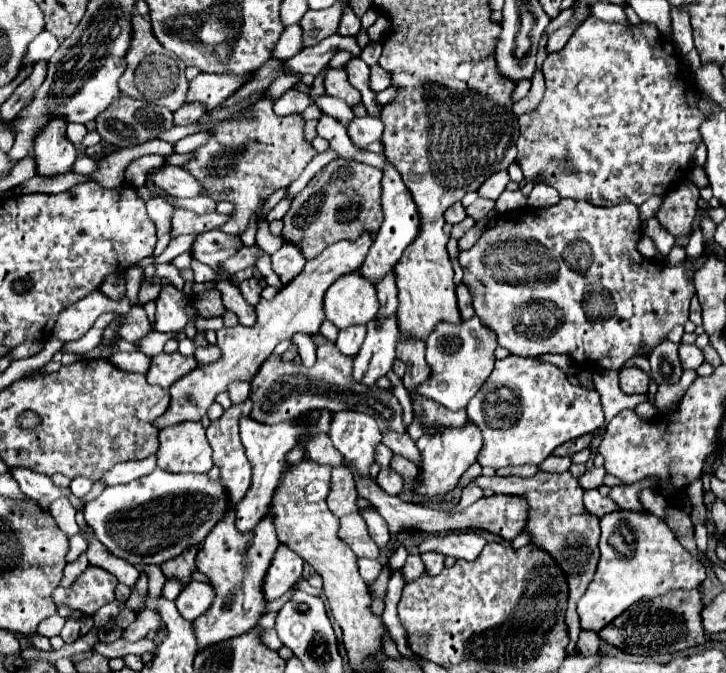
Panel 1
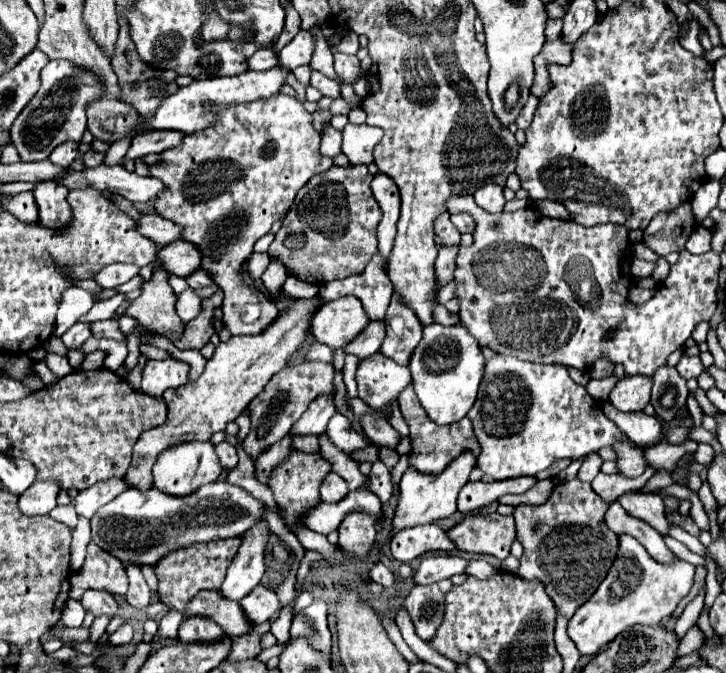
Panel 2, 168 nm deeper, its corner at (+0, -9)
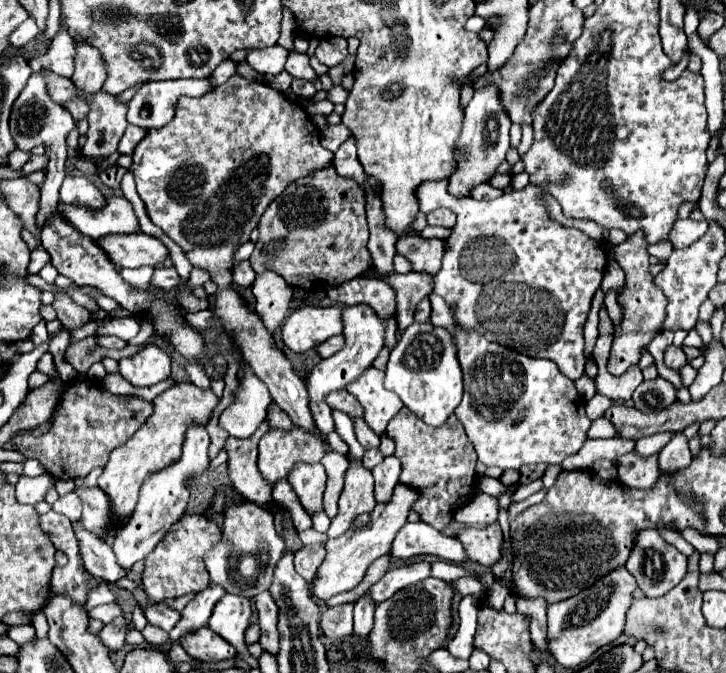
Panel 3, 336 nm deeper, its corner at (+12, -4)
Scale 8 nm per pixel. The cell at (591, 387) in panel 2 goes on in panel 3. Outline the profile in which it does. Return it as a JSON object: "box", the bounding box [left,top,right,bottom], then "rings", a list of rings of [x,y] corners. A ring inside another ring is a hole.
{"box":[608,232,666,376],"rings":[[[640,232],[636,236],[630,236],[626,242],[616,246],[616,262],[622,266],[626,274],[624,286],[618,290],[618,304],[622,308],[622,322],[614,326],[614,342],[610,348],[608,358],[608,372],[614,376],[624,374],[630,366],[640,362],[640,352],[650,346],[650,342],[656,338],[656,334],[662,328],[662,322],[666,318],[666,296],[664,292],[654,284],[654,276],[650,274],[650,262],[646,252],[644,236]]]}

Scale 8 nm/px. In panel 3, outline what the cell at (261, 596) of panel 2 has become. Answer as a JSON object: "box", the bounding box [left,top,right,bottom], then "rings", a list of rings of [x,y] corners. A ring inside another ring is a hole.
{"box":[208,594,252,652],"rings":[[[224,594],[218,604],[214,606],[214,612],[210,616],[208,626],[228,640],[236,650],[246,652],[244,646],[244,630],[248,628],[252,614],[252,602],[244,600],[244,596],[232,596]]]}

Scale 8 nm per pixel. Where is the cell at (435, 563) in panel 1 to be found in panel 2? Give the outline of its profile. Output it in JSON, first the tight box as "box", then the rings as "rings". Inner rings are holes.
{"box":[404,579,452,641],"rings":[[[448,579],[430,585],[414,585],[404,599],[404,607],[412,617],[416,633],[424,641],[428,641],[428,637],[436,631],[436,625],[440,625],[440,601],[444,599],[448,587],[452,587]]]}

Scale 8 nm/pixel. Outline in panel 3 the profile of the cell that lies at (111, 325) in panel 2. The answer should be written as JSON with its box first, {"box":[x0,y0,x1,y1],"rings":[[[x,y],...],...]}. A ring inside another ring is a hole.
{"box":[52,290,88,330],"rings":[[[56,290],[54,296],[56,296],[56,300],[52,302],[52,308],[56,310],[58,320],[60,320],[68,330],[78,328],[78,326],[82,326],[84,322],[88,322],[88,312],[86,312],[82,306],[74,304],[72,298],[68,298],[62,290]]]}

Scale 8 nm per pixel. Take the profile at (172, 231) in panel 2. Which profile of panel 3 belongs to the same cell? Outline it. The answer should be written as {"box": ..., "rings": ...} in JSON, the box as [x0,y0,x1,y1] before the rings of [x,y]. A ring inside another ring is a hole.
{"box":[56,196,140,240],"rings":[[[110,196],[100,210],[88,210],[82,204],[58,202],[56,212],[72,224],[80,234],[96,240],[106,234],[128,234],[140,232],[138,218],[132,210],[132,204],[124,196]]]}

